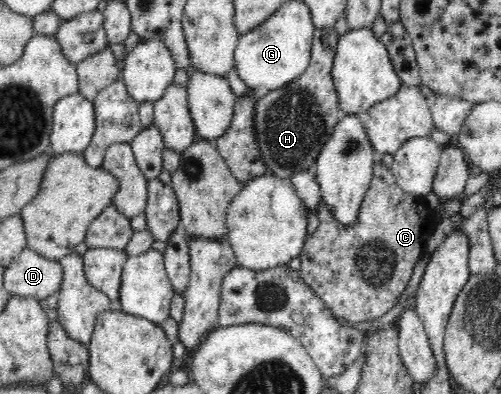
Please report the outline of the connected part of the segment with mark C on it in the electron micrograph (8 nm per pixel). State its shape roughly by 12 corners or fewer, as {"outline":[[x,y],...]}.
{"outline":[[378,157],[357,222],[323,199],[301,278],[357,327],[409,284],[437,222]]}

